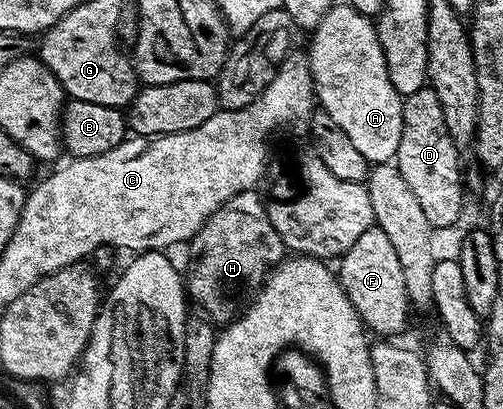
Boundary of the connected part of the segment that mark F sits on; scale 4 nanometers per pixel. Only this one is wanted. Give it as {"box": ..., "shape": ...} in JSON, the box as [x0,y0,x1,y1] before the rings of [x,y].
{"box":[338,225,410,337],"shape":[[[375,225],[366,229],[366,233],[362,233],[362,237],[358,237],[358,241],[354,241],[354,245],[350,245],[350,249],[346,249],[346,253],[339,256],[339,263],[338,278],[340,284],[346,297],[350,297],[350,305],[354,305],[354,309],[360,320],[364,322],[365,328],[376,337],[396,337],[396,334],[408,323],[410,304],[406,293],[406,281],[402,281],[402,265],[398,261],[398,256],[394,254],[394,245],[390,245],[386,233],[382,233],[382,229]]]}

